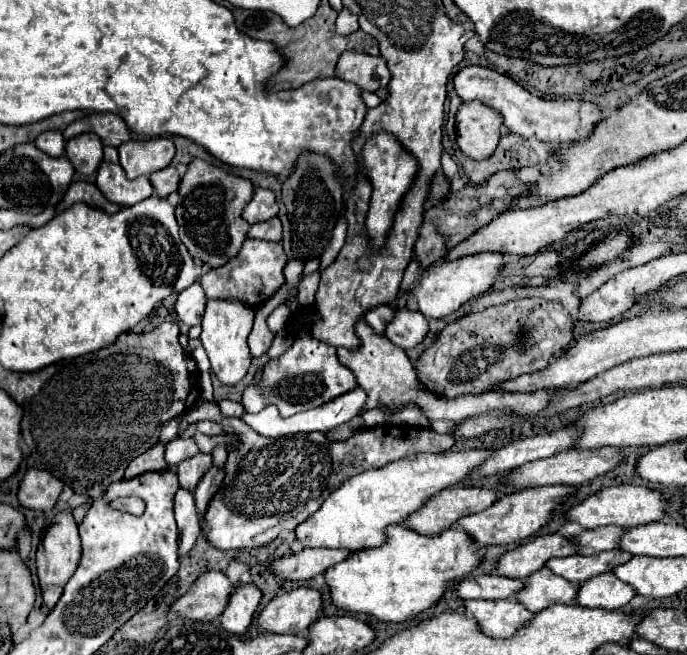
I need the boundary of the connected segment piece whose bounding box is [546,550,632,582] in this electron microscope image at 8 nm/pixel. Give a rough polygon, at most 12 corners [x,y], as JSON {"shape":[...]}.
{"shape":[[622,550],[546,562],[554,574],[584,582],[632,558]]}

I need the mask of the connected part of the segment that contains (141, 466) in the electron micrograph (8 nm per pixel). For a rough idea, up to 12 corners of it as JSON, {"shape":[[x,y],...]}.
{"shape":[[158,444],[138,456],[124,478],[148,470],[166,470],[164,446]]}

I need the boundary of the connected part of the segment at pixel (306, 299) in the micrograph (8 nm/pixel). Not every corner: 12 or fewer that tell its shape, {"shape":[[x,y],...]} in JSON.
{"shape":[[320,272],[306,274],[296,292],[300,306],[312,306]]}

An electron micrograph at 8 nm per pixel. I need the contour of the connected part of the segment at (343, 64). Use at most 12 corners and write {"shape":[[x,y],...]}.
{"shape":[[342,52],[336,78],[362,90],[386,86],[382,56]]}

